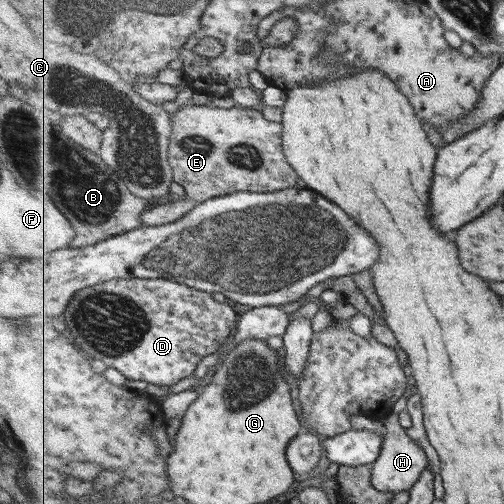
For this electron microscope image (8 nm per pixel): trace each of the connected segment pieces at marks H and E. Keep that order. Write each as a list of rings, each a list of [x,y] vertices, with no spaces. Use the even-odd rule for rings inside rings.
[[[415,385],[407,386],[405,394],[393,404],[391,412],[385,417],[380,418],[381,424],[385,430],[383,436],[385,436],[385,443],[381,448],[381,455],[375,463],[371,465],[372,468],[372,483],[377,490],[384,493],[397,494],[399,492],[411,491],[413,485],[421,479],[423,472],[427,470],[429,466],[429,458],[425,454],[425,450],[420,448],[417,442],[411,440],[411,436],[407,436],[407,430],[399,424],[401,420],[401,410],[405,408],[405,403],[412,393],[417,393]]]
[[[188,103],[172,116],[172,125],[169,162],[174,172],[174,182],[184,187],[186,196],[197,203],[233,192],[265,193],[297,187],[300,176],[296,168],[288,162],[283,149],[284,125],[269,120],[259,108],[234,106],[223,110],[211,104],[193,106]]]

